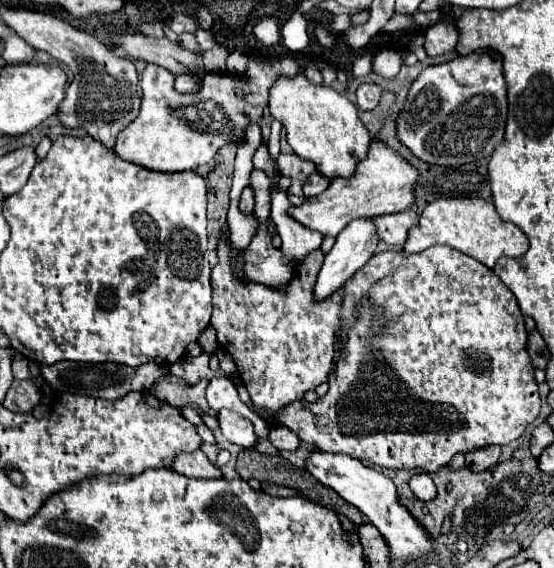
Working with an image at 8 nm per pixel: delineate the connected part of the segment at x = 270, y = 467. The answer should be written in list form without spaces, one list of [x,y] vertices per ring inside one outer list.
[[[243,449],[239,453],[239,457],[237,457],[237,467],[235,469],[241,475],[241,479],[257,479],[257,481],[265,481],[265,483],[293,487],[303,497],[307,497],[307,499],[311,499],[311,501],[315,501],[315,503],[319,503],[323,507],[329,507],[331,511],[339,511],[341,515],[345,515],[355,525],[361,525],[363,523],[361,511],[357,511],[353,505],[349,505],[347,501],[343,501],[343,497],[335,489],[325,487],[321,481],[315,481],[315,477],[307,469],[299,469],[293,463],[289,463],[283,455],[265,455],[265,453],[259,453],[257,449]]]

